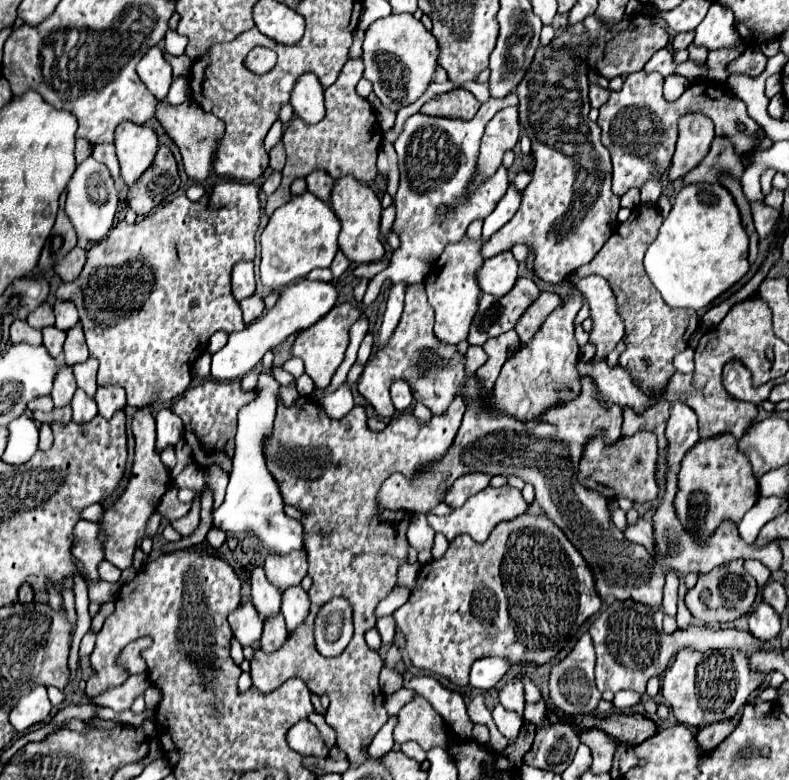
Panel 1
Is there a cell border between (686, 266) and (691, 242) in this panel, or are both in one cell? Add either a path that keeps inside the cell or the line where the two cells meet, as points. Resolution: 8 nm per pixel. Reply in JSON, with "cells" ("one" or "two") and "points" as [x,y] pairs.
{"cells":"one","points":[[686,254]]}

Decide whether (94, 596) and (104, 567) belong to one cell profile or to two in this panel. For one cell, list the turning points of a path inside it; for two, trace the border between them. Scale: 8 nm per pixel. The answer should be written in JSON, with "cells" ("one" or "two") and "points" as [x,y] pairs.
{"cells":"two","points":[[100,579],[110,582],[111,584],[119,584]]}

